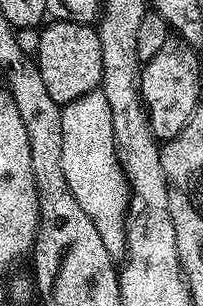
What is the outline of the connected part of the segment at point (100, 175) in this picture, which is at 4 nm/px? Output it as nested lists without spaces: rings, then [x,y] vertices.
[[[96,89],[77,101],[62,104],[62,108],[61,169],[65,169],[65,181],[69,181],[73,197],[77,197],[89,221],[93,221],[105,249],[109,249],[113,257],[122,256],[127,250],[125,225],[131,192],[115,152],[113,113],[109,113],[109,101],[105,101],[105,93],[101,89]]]

